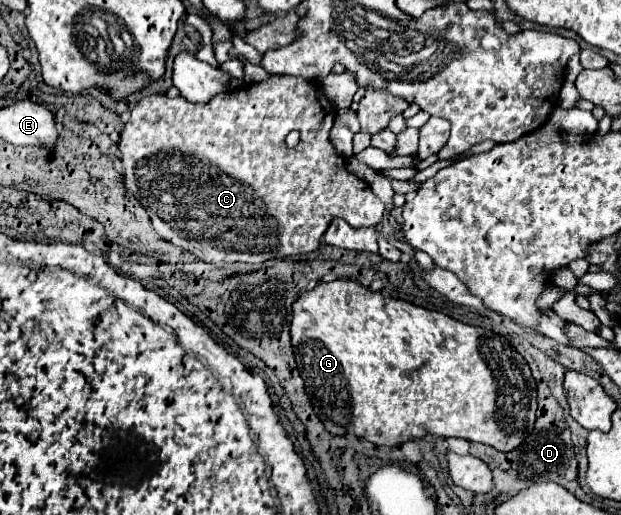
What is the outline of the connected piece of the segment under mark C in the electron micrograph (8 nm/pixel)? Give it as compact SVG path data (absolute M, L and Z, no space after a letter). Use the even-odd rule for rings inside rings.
M271 76L269 80L259 82L259 84L247 84L247 86L243 86L239 90L217 94L205 104L189 102L183 96L169 98L165 94L153 94L153 96L147 96L147 98L143 98L141 102L137 102L133 106L131 116L125 122L123 132L119 134L117 148L121 152L123 186L147 210L155 232L163 240L167 240L167 242L183 248L183 250L189 250L199 260L211 262L215 266L223 266L225 262L259 264L259 262L265 262L265 260L271 260L271 258L307 254L307 252L313 252L313 250L317 250L321 246L321 236L325 234L325 228L329 226L329 222L333 218L343 218L353 228L363 228L363 226L377 226L381 222L381 218L383 218L383 212L385 212L385 204L371 192L369 184L365 180L357 178L355 174L351 174L347 170L347 158L335 152L335 148L333 148L333 144L329 140L329 132L333 128L333 120L335 120L335 106L329 100L325 100L323 90L317 84L313 84L313 82L305 82L301 78L291 78L291 76ZM291 130L299 130L301 132L301 140L299 140L299 144L295 148L287 148L285 146L285 136Z

